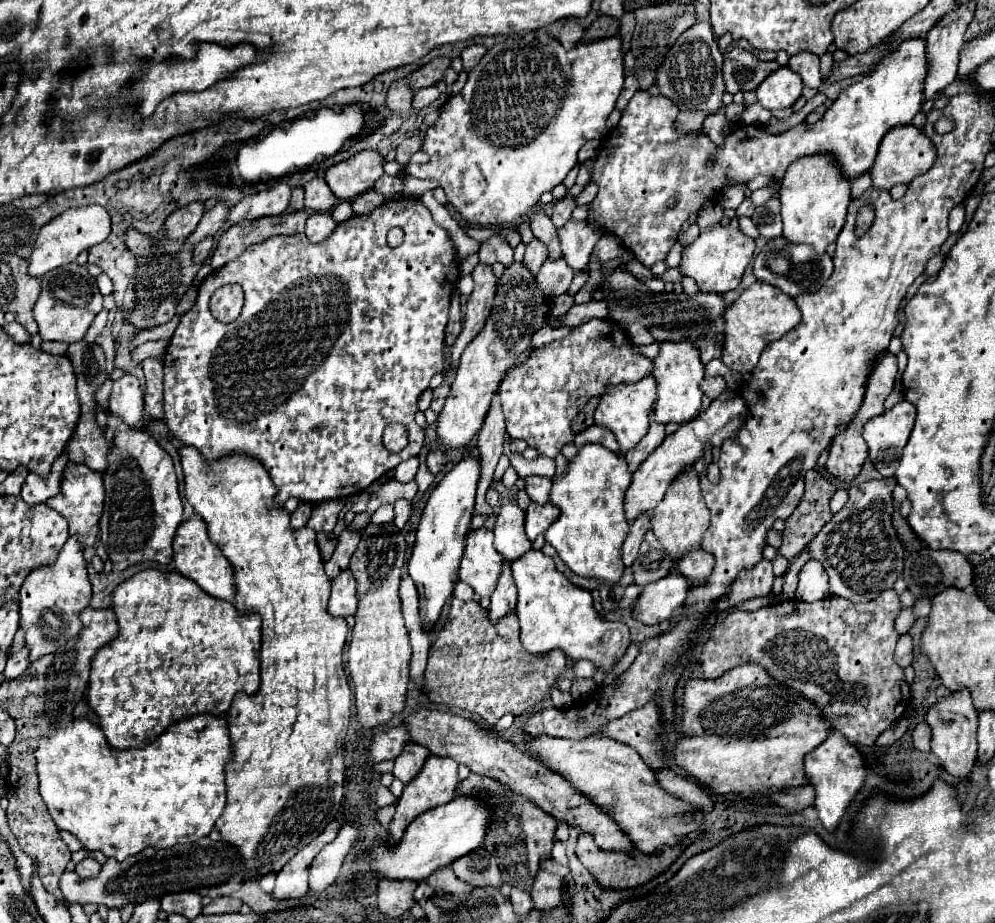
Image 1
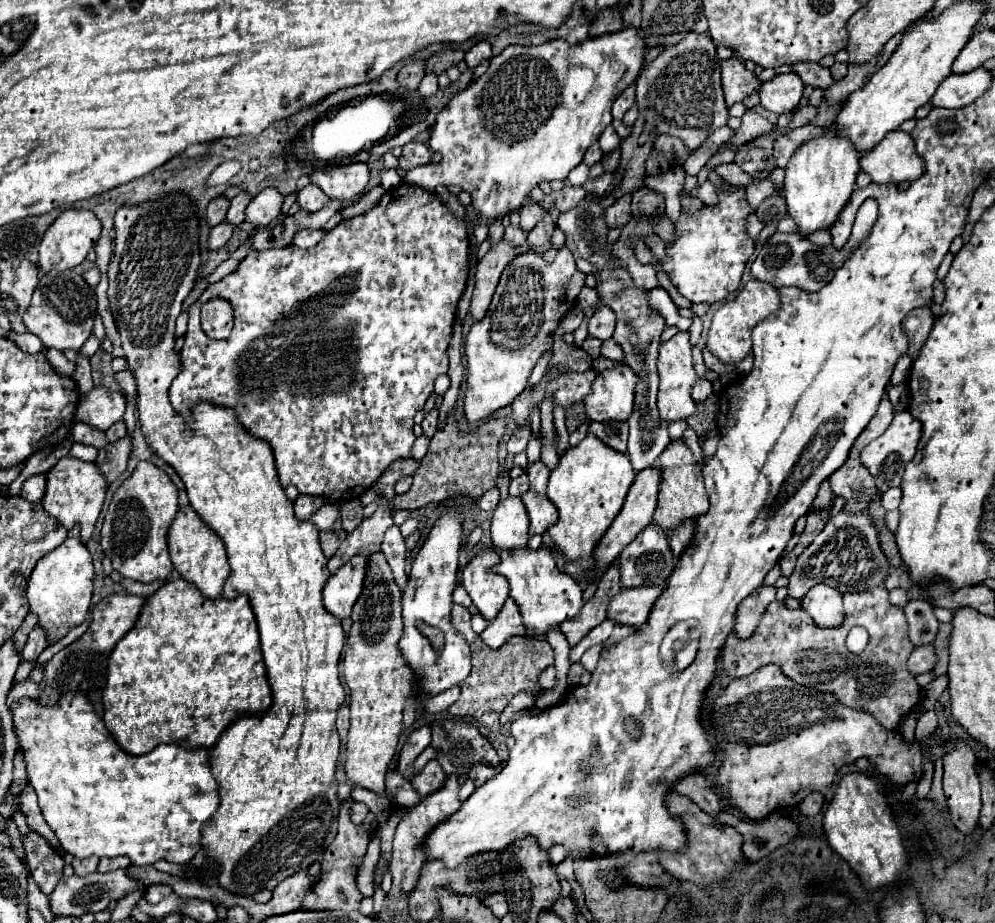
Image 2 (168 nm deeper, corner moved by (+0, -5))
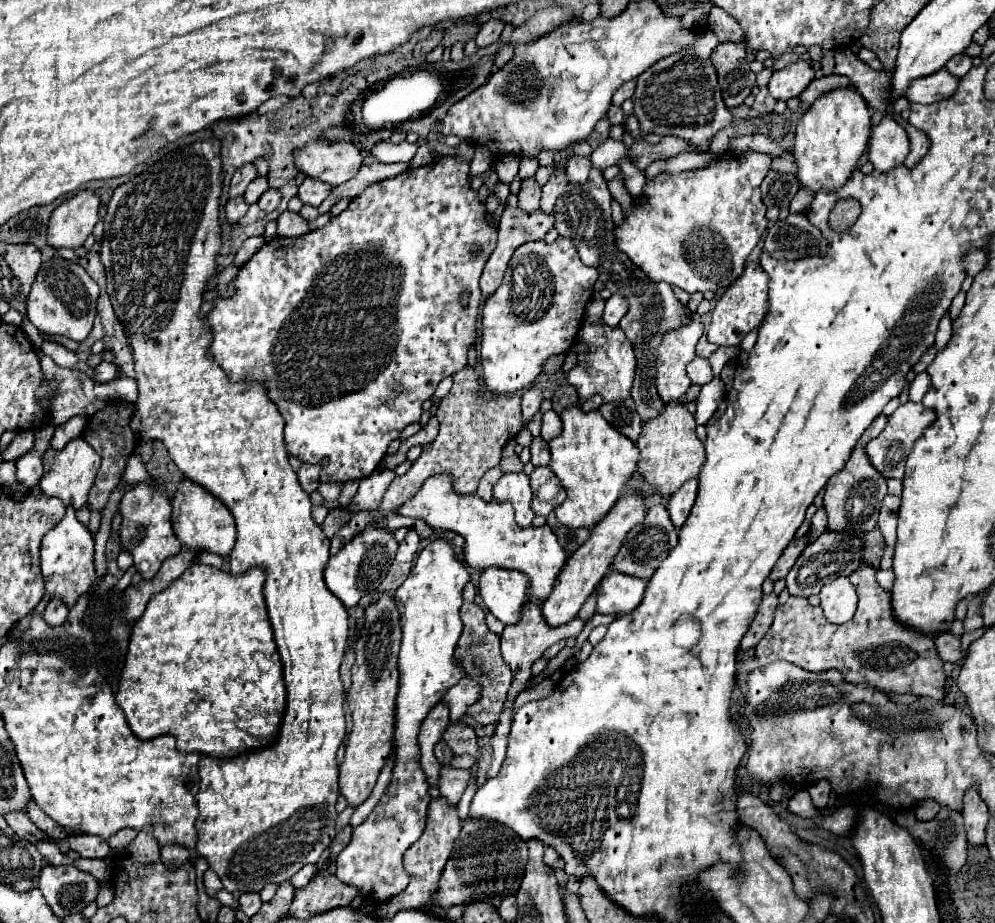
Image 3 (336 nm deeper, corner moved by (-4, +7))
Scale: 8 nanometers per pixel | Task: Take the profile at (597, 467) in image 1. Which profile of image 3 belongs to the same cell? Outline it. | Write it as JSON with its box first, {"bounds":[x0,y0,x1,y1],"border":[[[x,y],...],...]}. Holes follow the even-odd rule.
{"bounds":[550,406,638,528],"border":[[[580,406],[562,410],[562,432],[550,444],[550,468],[566,490],[566,500],[554,510],[556,518],[570,528],[596,526],[616,504],[626,480],[636,470],[638,448],[626,436],[620,436],[600,414],[600,410],[584,412]]]}

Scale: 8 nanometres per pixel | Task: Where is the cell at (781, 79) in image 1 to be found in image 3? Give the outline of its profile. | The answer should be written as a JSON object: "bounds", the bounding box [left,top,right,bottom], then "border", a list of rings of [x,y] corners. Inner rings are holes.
{"bounds":[768,60,814,100],"border":[[[798,60],[780,72],[774,72],[768,90],[776,100],[788,100],[798,96],[814,80],[814,68],[810,60]]]}

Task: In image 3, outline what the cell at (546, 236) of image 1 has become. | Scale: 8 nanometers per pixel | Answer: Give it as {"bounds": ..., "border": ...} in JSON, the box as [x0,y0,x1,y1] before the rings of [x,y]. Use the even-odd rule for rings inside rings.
{"bounds":[518,178,542,212],"border":[[[524,178],[518,192],[518,206],[524,208],[526,212],[534,212],[540,204],[540,194],[542,188],[538,186],[538,182],[534,178]]]}

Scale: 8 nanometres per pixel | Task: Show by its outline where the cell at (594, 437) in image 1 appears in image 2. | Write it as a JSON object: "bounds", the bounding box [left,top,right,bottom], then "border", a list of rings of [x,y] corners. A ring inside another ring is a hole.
{"bounds":[588,422,628,452],"border":[[[590,422],[588,432],[598,436],[606,446],[626,452],[626,438],[628,438],[628,424],[618,424],[618,422]]]}

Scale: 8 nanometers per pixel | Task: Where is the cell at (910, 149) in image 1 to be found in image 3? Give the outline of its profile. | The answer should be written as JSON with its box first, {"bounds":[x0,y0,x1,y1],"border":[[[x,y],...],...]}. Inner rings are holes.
{"bounds":[868,118,910,172],"border":[[[882,118],[880,124],[872,126],[868,142],[868,160],[878,172],[888,172],[904,162],[910,152],[908,134],[902,124],[892,118]]]}

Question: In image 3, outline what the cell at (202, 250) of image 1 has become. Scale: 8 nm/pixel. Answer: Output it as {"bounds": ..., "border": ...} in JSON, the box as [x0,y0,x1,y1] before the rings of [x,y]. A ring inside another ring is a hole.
{"bounds":[226,196,248,224],"border":[[[242,196],[228,200],[228,204],[226,204],[226,216],[228,216],[228,220],[230,220],[232,224],[236,224],[246,212],[248,212],[248,204],[244,202]]]}

